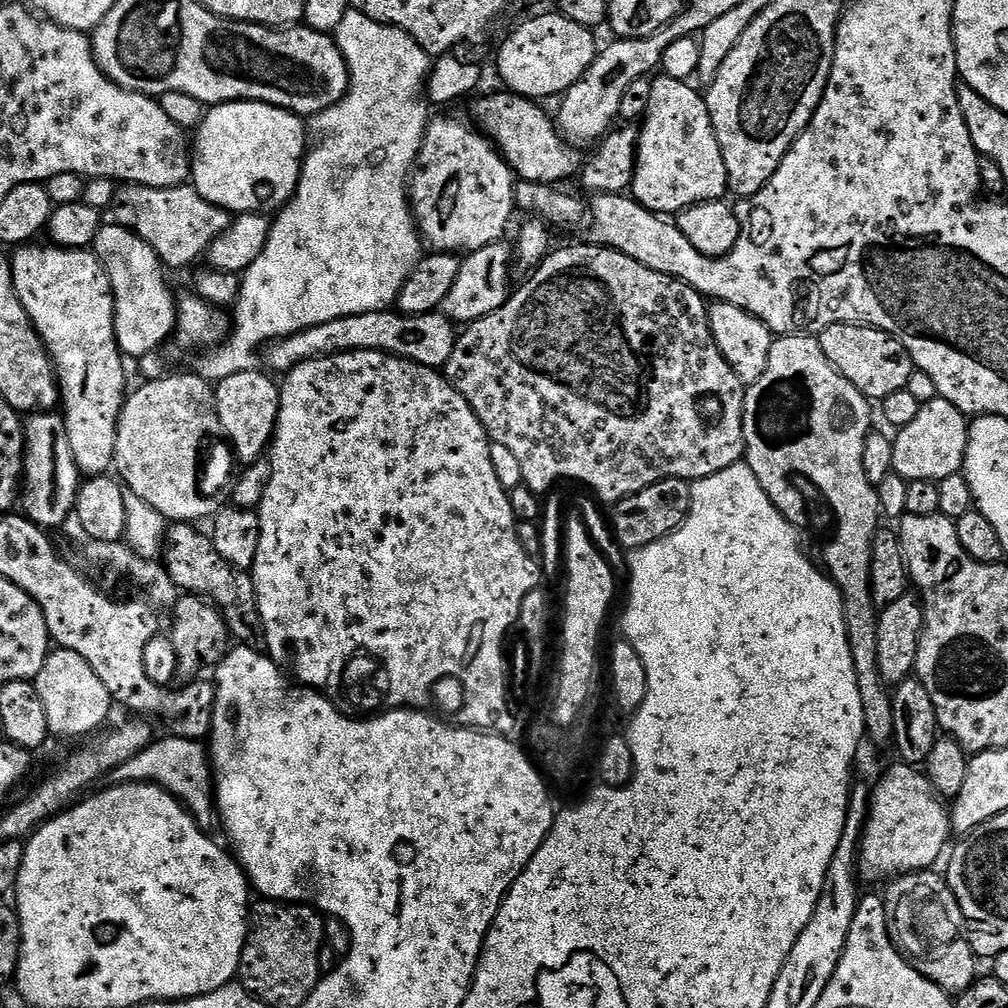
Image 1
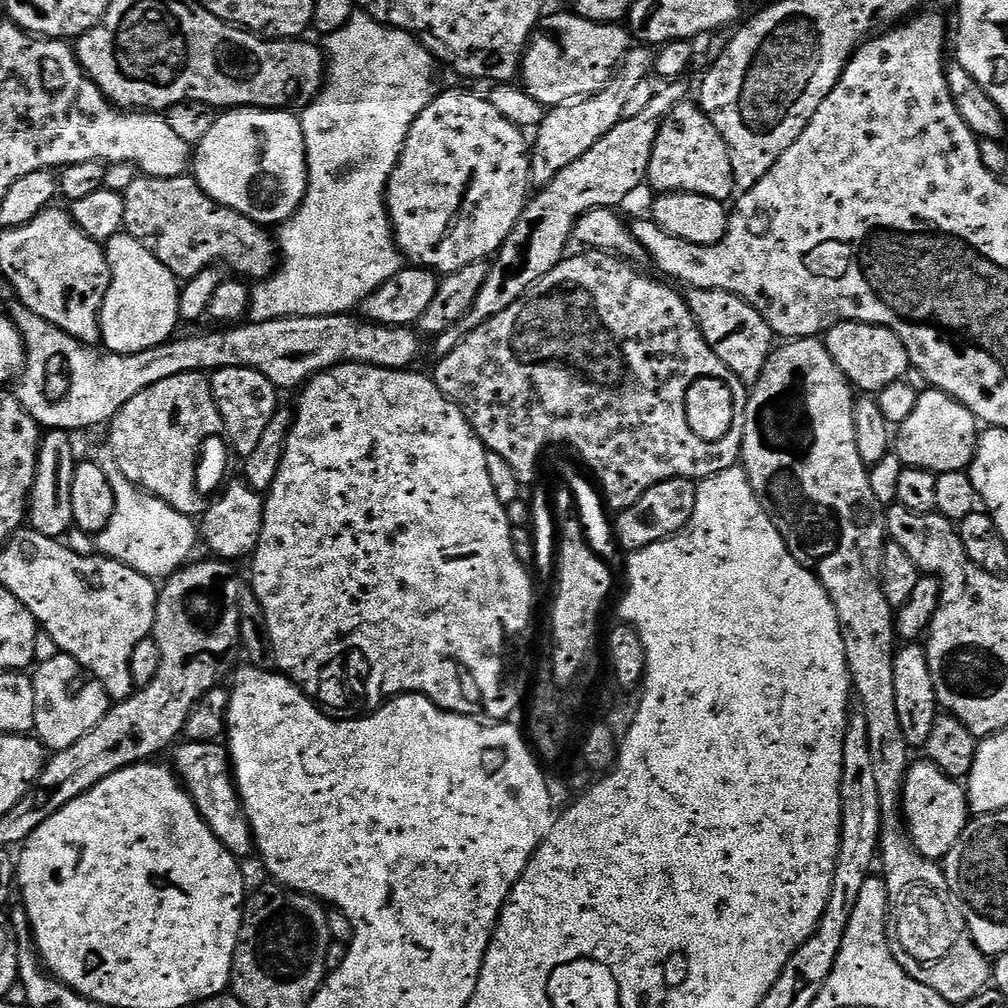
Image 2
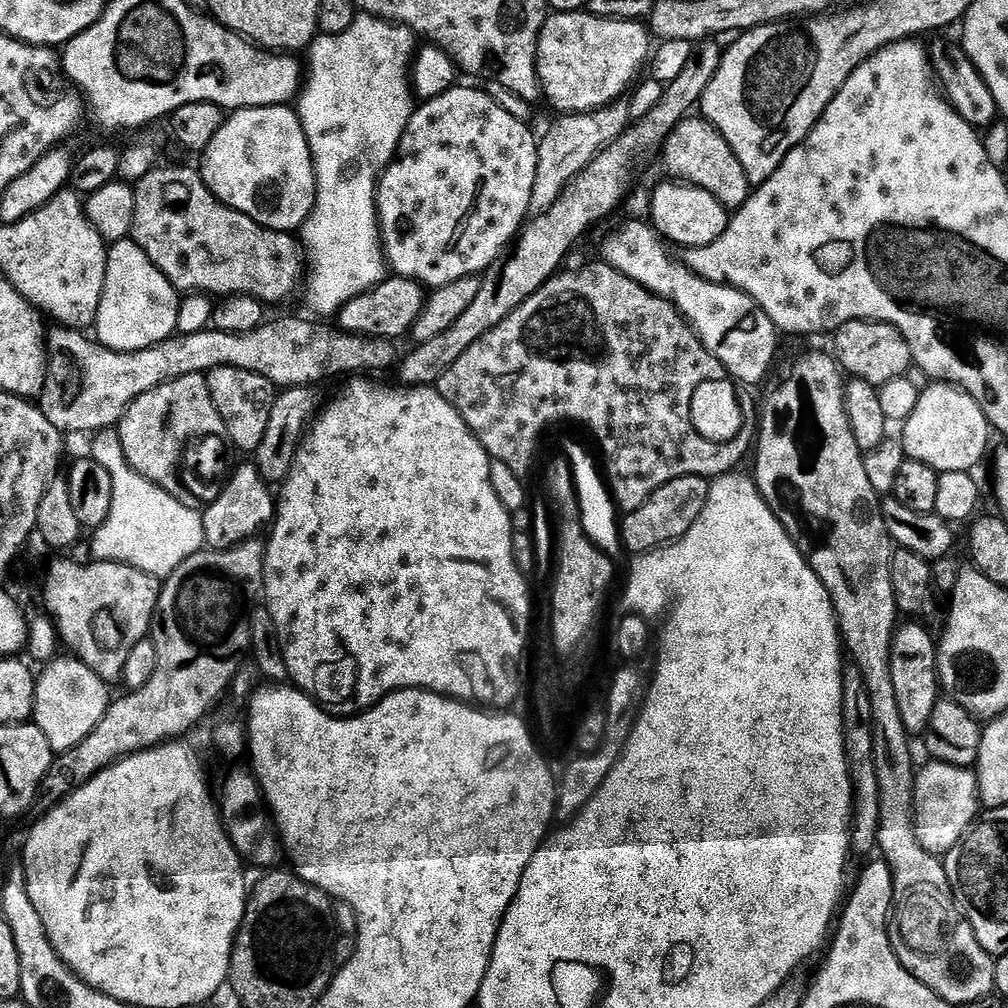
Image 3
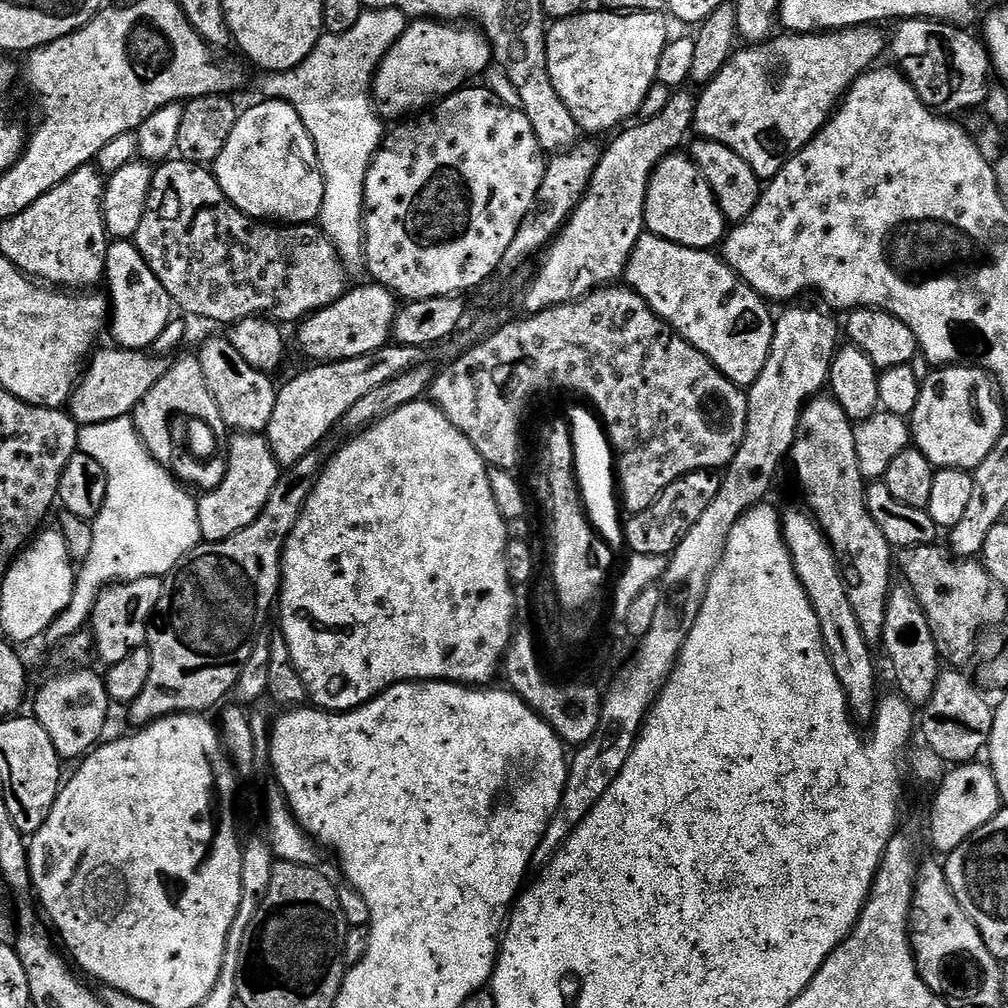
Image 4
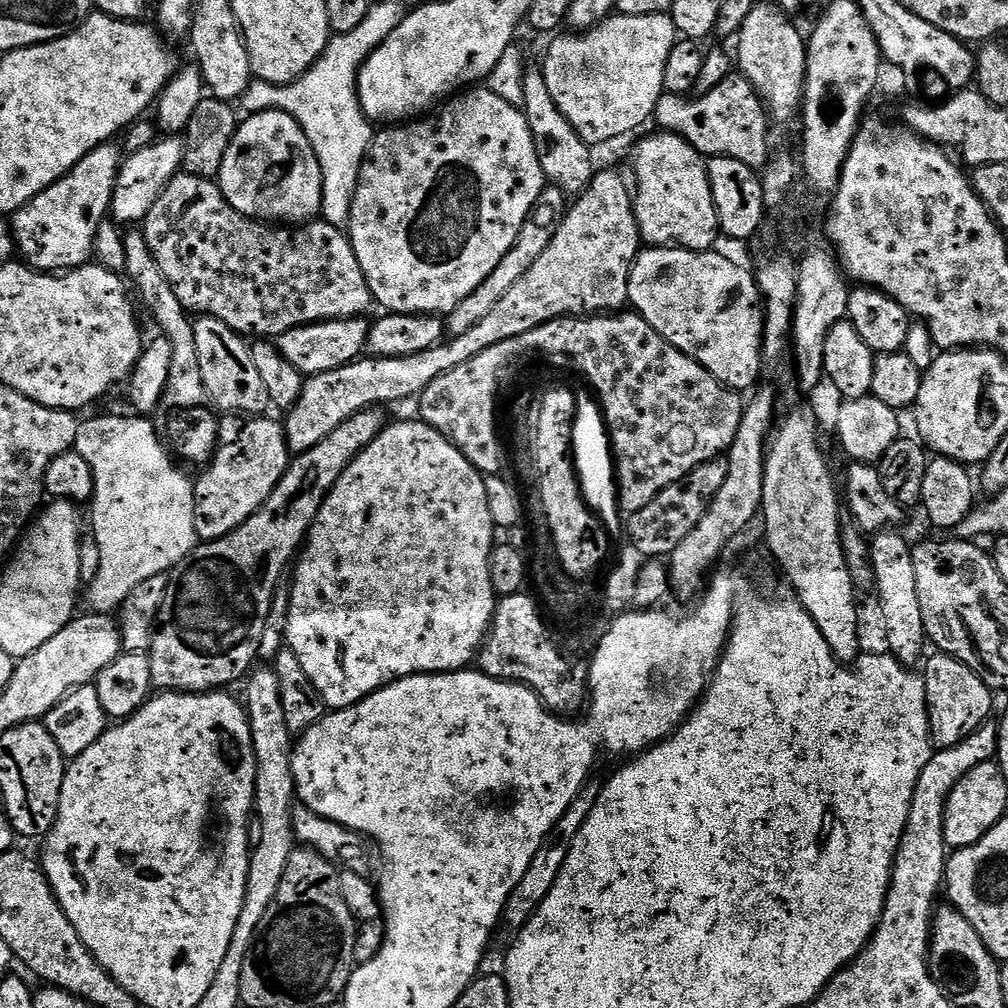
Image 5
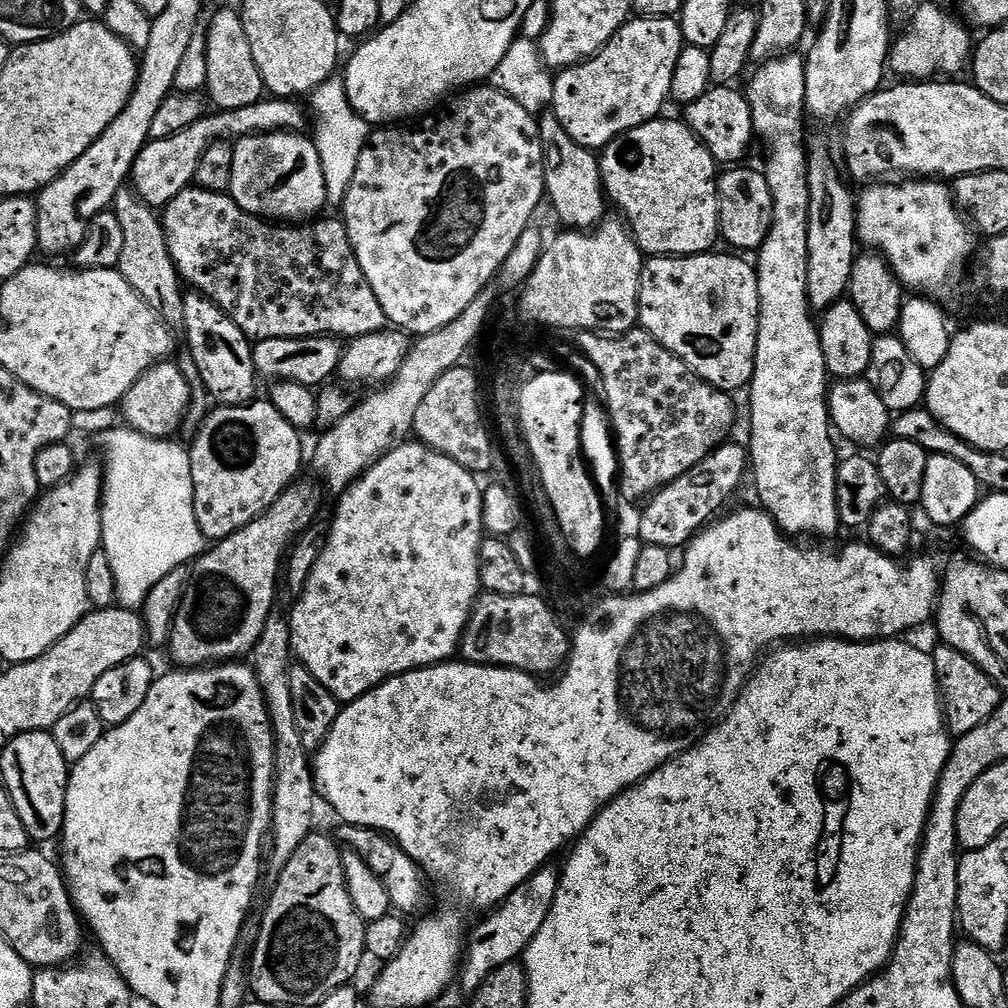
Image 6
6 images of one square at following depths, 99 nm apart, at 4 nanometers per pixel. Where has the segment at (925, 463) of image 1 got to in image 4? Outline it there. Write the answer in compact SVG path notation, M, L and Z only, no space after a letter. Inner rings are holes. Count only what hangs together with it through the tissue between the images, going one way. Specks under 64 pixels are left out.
M967 364L937 367L920 385L918 406L910 417L912 444L937 470L975 470L1006 430L1000 403L997 385L983 368Z

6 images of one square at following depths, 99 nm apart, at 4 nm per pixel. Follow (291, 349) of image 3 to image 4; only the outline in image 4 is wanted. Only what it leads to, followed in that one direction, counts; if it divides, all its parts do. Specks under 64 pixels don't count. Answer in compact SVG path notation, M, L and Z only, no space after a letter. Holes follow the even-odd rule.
M101 347L91 357L80 383L76 386L76 391L72 394L70 415L77 425L110 422L114 418L132 416L136 407L142 402L142 398L150 394L158 378L162 378L162 374L166 374L169 368L167 359L151 351L111 347L104 349Z

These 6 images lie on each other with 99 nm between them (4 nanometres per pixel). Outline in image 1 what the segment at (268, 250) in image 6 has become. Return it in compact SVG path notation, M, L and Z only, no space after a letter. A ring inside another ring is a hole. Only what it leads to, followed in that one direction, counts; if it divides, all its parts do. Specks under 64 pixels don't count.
M121 183L114 194L110 216L115 223L138 234L138 238L142 238L142 242L146 242L146 246L150 246L150 250L158 254L161 264L168 270L184 268L187 264L194 263L199 256L201 259L207 253L210 242L214 242L214 238L218 238L218 234L222 234L222 230L226 230L230 223L230 213L226 209L206 202L206 198L202 198L202 194L198 194L192 186L151 188L141 184Z

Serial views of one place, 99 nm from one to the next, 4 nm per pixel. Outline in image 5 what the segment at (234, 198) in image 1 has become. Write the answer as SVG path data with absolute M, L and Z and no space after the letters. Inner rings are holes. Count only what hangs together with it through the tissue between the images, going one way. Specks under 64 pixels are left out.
M253 112L247 117L248 121L241 123L234 134L234 142L230 142L230 150L226 150L226 158L222 158L222 170L218 177L218 183L224 197L230 202L230 206L234 206L234 210L238 210L243 216L251 216L259 218L265 222L279 222L284 226L300 226L305 222L311 221L313 218L321 215L320 207L322 206L322 170L318 166L318 158L314 154L314 150L310 146L310 142L306 138L306 134L302 130L302 126L293 116L285 112Z

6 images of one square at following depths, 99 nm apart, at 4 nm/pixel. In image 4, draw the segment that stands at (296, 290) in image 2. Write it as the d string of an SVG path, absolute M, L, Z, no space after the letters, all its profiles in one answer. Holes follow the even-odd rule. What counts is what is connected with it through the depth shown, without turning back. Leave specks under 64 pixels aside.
M373 8L371 10L365 10L362 14L362 18L358 18L356 25L352 27L352 29L346 30L346 34L342 34L341 36L325 34L321 36L320 41L314 46L314 50L297 68L291 68L285 72L269 72L263 77L265 80L260 84L261 90L265 92L263 95L267 97L267 99L284 100L295 110L298 114L298 118L302 118L302 126L306 126L310 138L314 142L314 150L318 154L318 162L320 163L322 178L324 179L324 197L322 198L322 210L320 211L318 224L330 238L330 242L334 242L336 252L340 255L341 260L352 270L364 264L364 187L366 186L366 174L370 170L372 160L376 156L376 151L380 148L386 135L385 121L382 119L380 113L377 112L376 105L372 98L372 79L376 77L376 71L380 63L384 60L384 55L396 45L398 38L402 38L402 34L408 29L409 23L410 17L397 8Z

